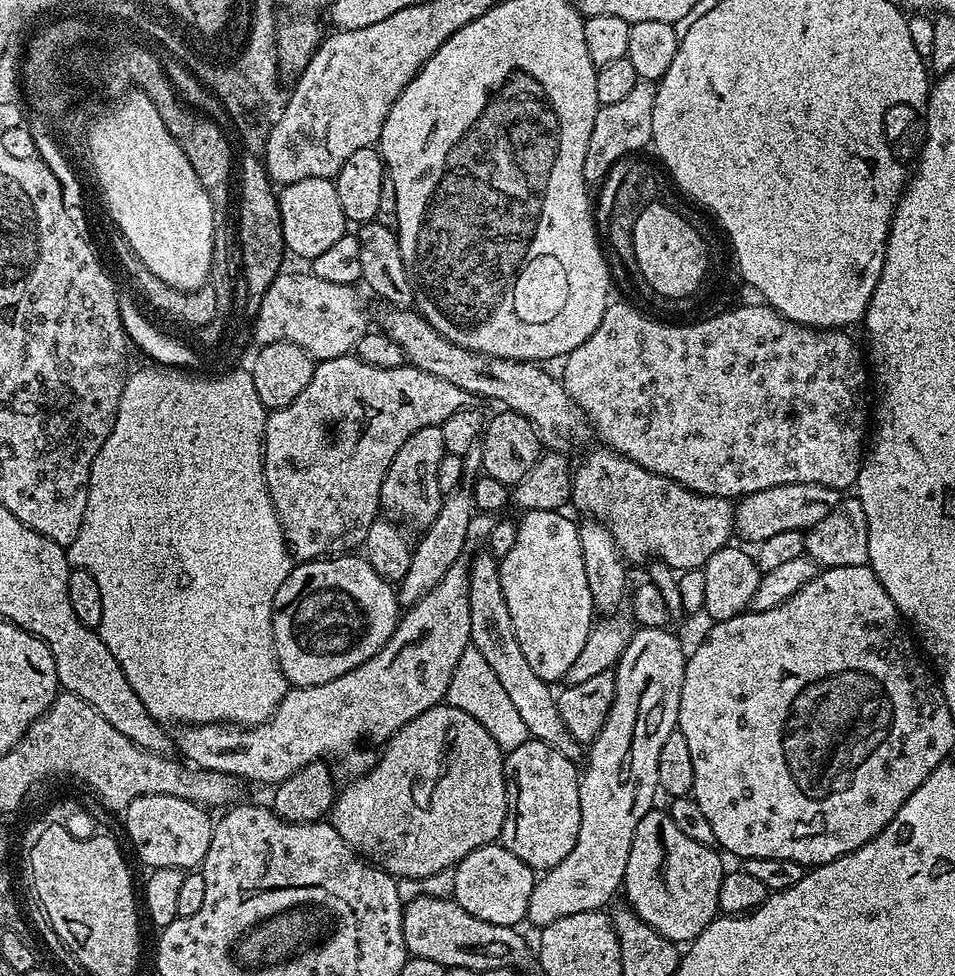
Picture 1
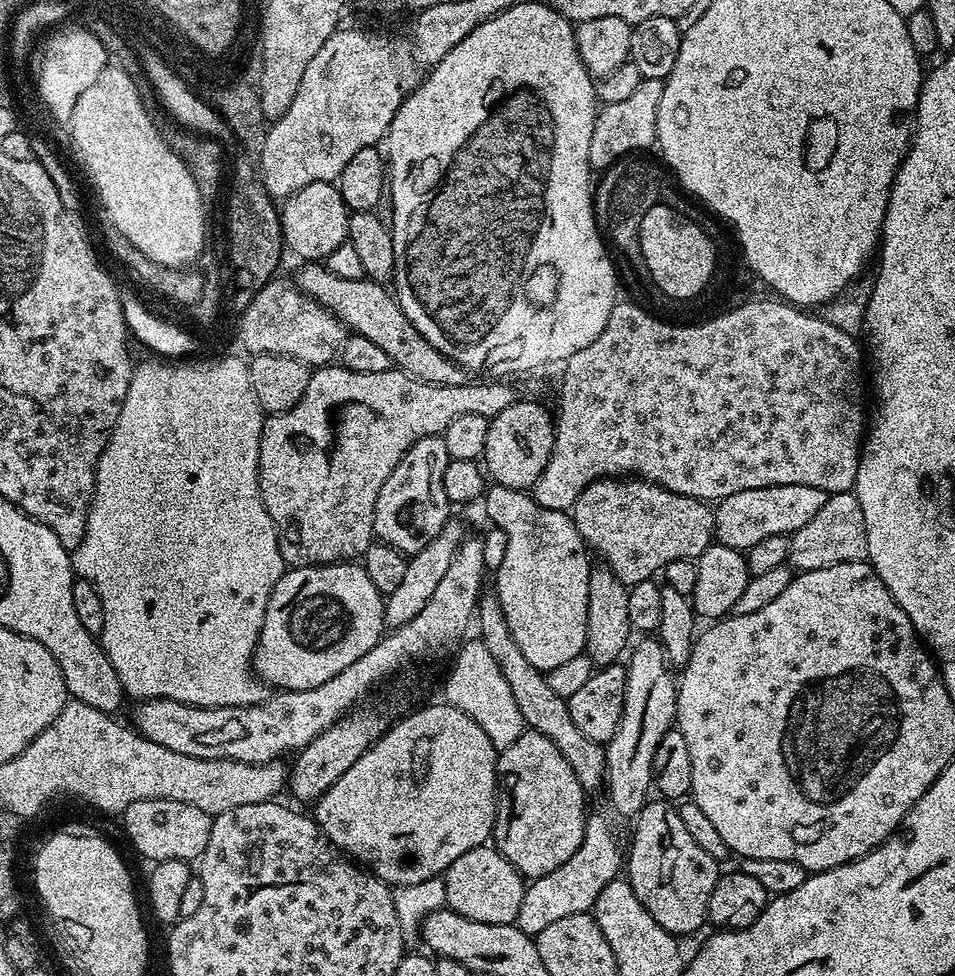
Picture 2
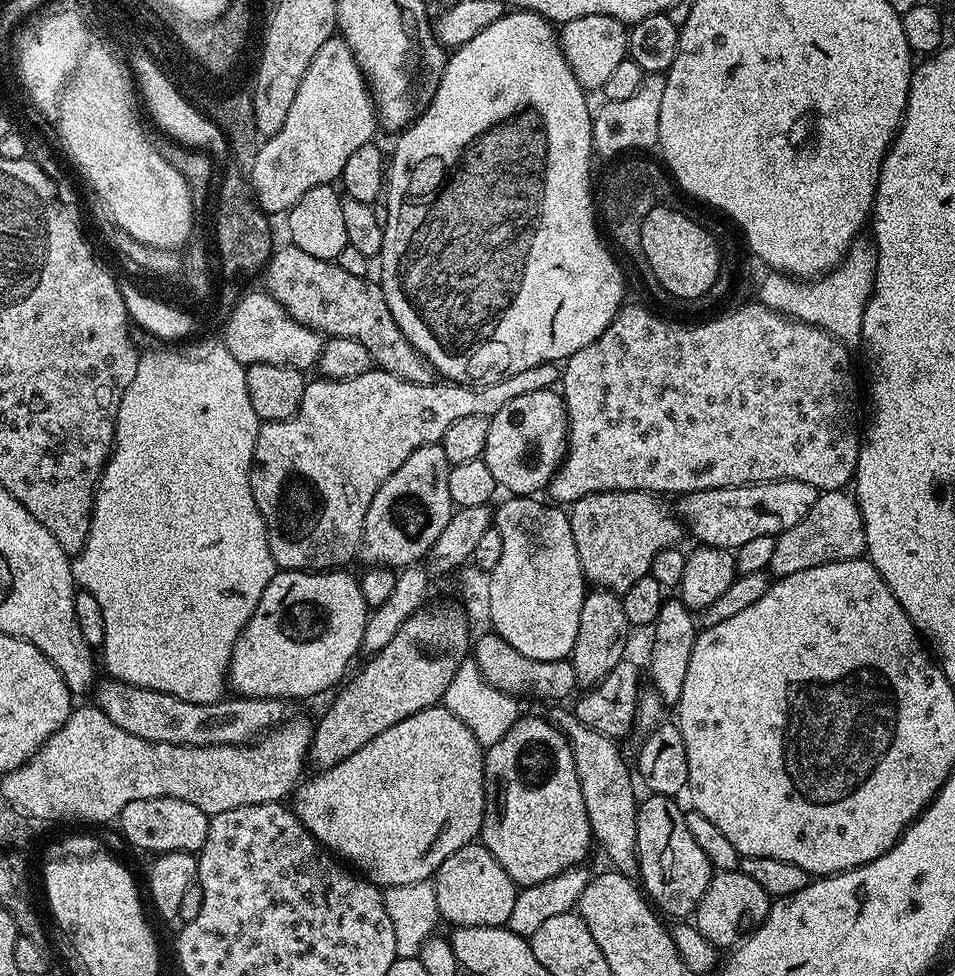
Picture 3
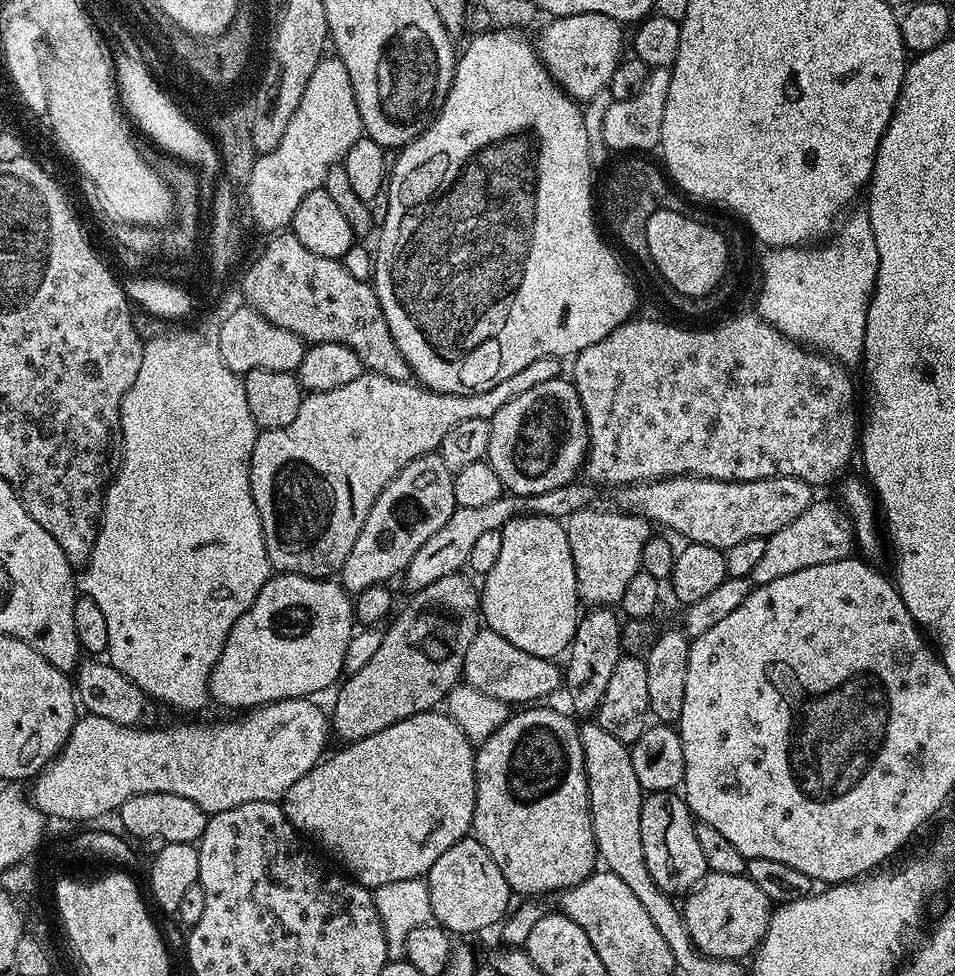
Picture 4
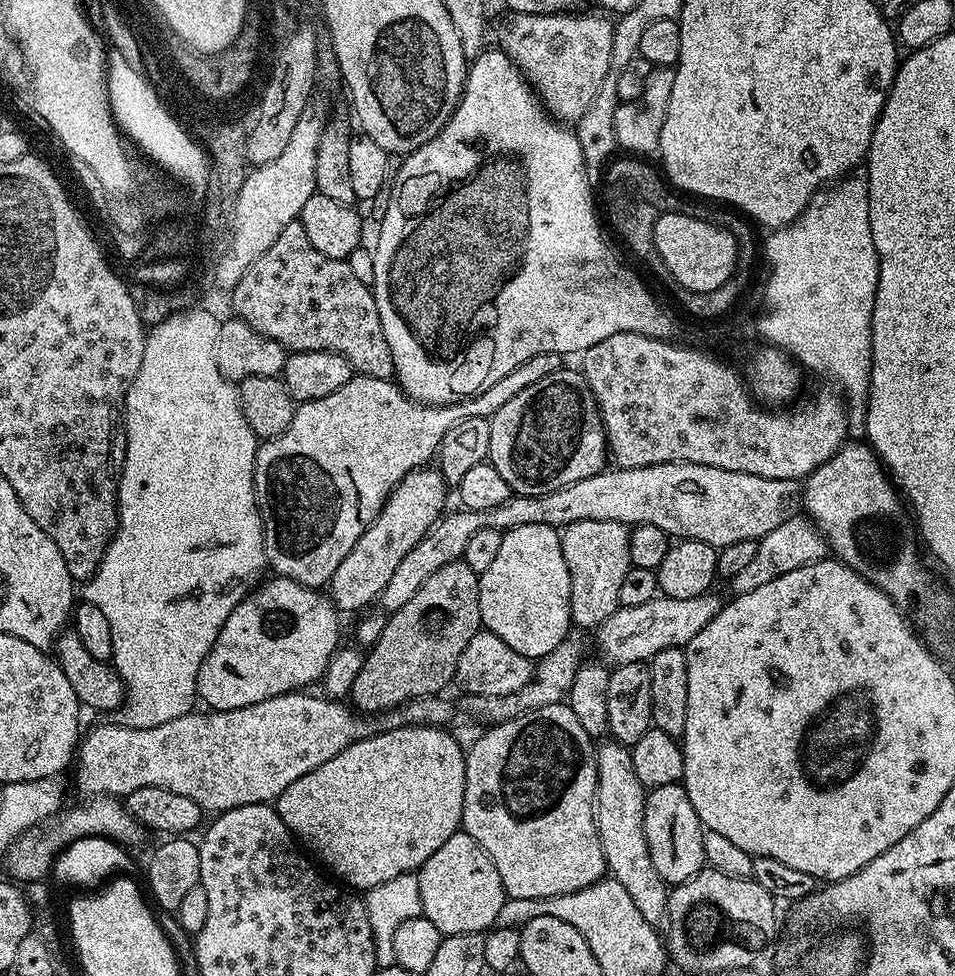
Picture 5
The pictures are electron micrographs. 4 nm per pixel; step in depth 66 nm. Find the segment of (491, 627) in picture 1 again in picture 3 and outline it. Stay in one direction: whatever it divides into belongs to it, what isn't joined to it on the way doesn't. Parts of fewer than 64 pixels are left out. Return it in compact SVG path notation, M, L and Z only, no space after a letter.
M556 706L550 713L550 719L568 740L570 750L574 754L574 770L578 770L578 782L582 786L582 802L586 802L586 814L592 827L592 839L604 851L604 856L609 860L611 867L624 876L635 877L640 871L638 862L638 830L636 829L636 810L638 807L638 795L632 789L632 776L630 764L624 761L620 753L621 745L611 740L606 734L598 734L598 730L590 730L580 719L576 717L575 711L564 709L564 706Z

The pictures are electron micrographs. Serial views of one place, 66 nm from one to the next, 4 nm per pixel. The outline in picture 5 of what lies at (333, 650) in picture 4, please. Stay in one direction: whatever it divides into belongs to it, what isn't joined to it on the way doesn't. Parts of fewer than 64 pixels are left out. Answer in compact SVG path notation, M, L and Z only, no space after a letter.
M283 578L265 579L255 590L249 592L248 596L242 601L238 602L238 606L234 606L234 610L230 610L230 618L226 618L226 622L222 626L222 630L218 634L218 638L212 643L210 654L206 654L206 658L202 662L202 666L198 670L198 682L196 683L196 690L201 701L205 700L209 709L225 712L226 710L238 710L246 706L254 706L254 702L266 702L266 698L274 698L281 696L287 692L299 692L307 689L308 684L323 681L324 671L330 662L336 649L341 647L342 640L340 640L340 619L341 613L338 611L335 604L323 591L315 588L307 588L293 580L285 580Z

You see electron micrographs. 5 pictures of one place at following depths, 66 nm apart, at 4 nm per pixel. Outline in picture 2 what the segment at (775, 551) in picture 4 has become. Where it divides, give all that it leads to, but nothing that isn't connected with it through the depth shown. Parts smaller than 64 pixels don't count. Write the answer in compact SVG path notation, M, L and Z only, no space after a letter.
M855 491L834 492L828 501L802 526L802 530L788 536L787 563L796 572L822 570L826 566L838 566L842 562L858 562L868 559L866 542L866 518L862 518L862 506Z

